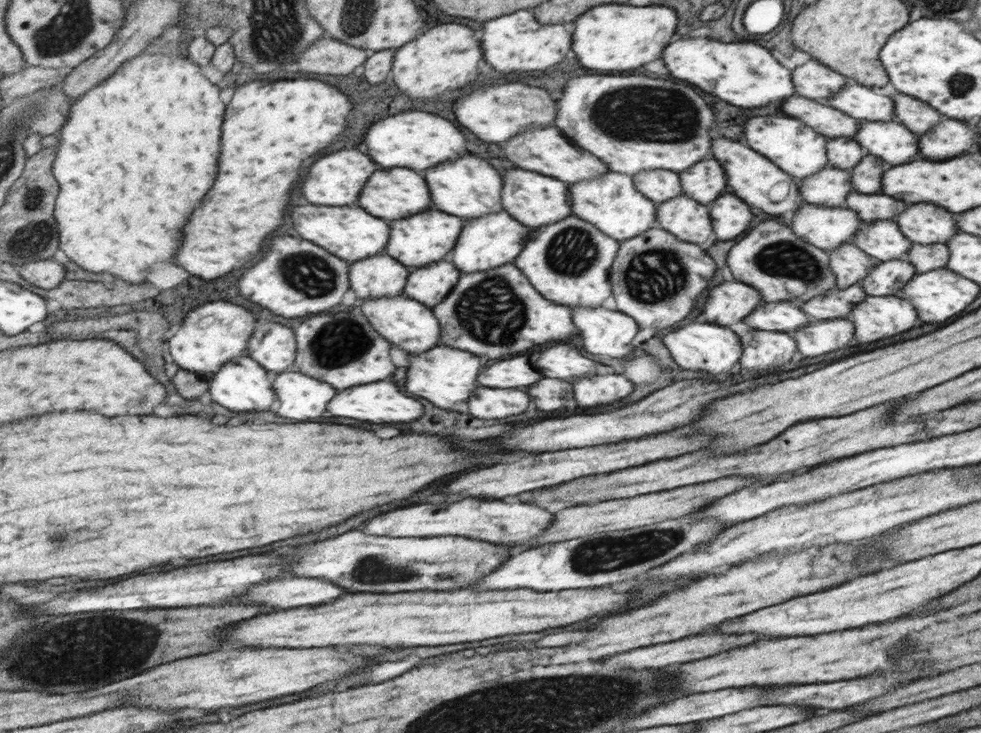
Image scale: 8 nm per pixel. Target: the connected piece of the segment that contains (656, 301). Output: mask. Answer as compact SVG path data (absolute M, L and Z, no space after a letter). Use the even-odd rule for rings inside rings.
M661 227L622 242L622 254L614 260L614 274L610 274L614 298L618 298L616 310L642 322L642 328L652 326L656 330L668 330L684 322L696 308L698 296L710 288L710 280L716 272L712 257L698 245L684 242ZM656 276L662 276L662 284L660 280L656 282Z

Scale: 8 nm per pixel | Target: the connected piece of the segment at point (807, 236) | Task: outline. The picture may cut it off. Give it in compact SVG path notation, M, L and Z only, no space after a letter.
M806 203L806 206L797 210L790 228L806 242L829 252L846 242L852 242L861 225L862 220L857 211L848 207Z

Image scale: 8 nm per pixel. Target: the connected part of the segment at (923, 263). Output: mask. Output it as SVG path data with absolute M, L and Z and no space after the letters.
M913 242L911 249L901 258L912 263L917 274L924 274L932 270L944 268L948 263L949 248L945 244L918 244Z

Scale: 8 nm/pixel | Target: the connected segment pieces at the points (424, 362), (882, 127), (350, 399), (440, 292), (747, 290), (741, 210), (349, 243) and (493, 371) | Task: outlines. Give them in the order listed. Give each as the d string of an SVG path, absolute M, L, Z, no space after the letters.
M441 343L425 353L409 355L410 368L408 368L408 380L406 380L406 390L430 400L438 408L450 410L458 402L466 402L474 390L478 388L476 376L480 372L480 360L478 356L464 352L464 350L454 350L454 348L444 348Z
M897 121L861 122L854 140L867 153L889 162L891 166L908 164L920 156L920 136Z
M372 382L366 386L356 386L350 390L344 390L338 394L338 398L330 404L330 412L334 416L344 418L358 418L360 422L374 422L374 424L396 424L396 422L414 422L424 414L424 408L420 408L420 402L414 398L402 394L396 384L392 382Z
M436 262L432 266L413 269L409 273L404 294L432 309L450 294L461 273L450 262Z
M736 279L724 281L708 292L702 318L696 320L729 327L743 322L763 302L764 296L754 287Z
M728 189L710 204L710 214L720 241L733 241L742 236L754 218L744 199L738 198Z
M310 204L310 206L298 206L294 210L294 222L306 240L326 247L350 263L362 261L363 258L372 257L388 248L388 236L392 231L384 220L365 211L358 204L350 206Z
M516 356L502 362L496 362L482 370L482 386L498 386L498 388L518 388L518 386L530 386L538 382L542 374L538 374L532 364L528 362L528 356Z

